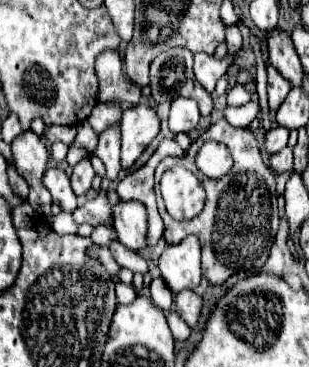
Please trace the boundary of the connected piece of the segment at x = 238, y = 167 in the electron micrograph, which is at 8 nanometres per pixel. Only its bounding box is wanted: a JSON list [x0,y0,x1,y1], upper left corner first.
[154,118,279,284]

